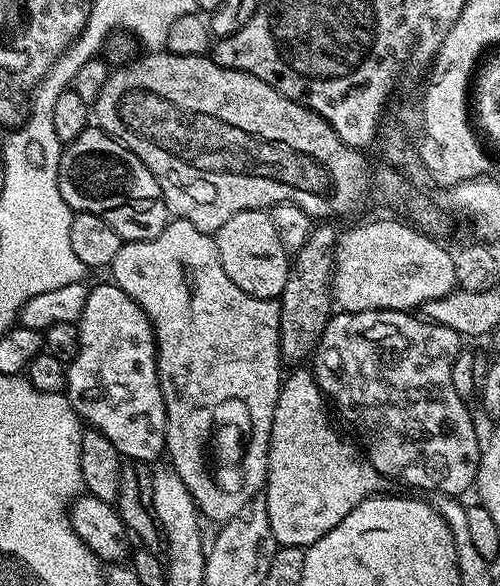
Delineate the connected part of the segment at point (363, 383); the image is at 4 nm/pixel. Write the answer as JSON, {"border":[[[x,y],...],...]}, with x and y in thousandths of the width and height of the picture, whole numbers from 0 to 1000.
{"border":[[[724,529],[712,536],[700,532],[664,534],[662,544],[650,553],[650,567],[642,567],[638,585],[630,589],[630,602],[620,613],[618,625],[630,640],[630,654],[646,667],[652,684],[664,695],[678,698],[678,706],[710,732],[708,746],[734,783],[746,792],[760,812],[774,809],[782,816],[800,816],[838,836],[870,836],[878,843],[926,846],[950,828],[950,809],[958,804],[958,776],[962,773],[962,747],[950,742],[950,720],[934,701],[936,688],[906,662],[906,621],[922,601],[922,572],[906,560],[890,560],[872,549],[856,549],[844,539],[810,529]]]}

